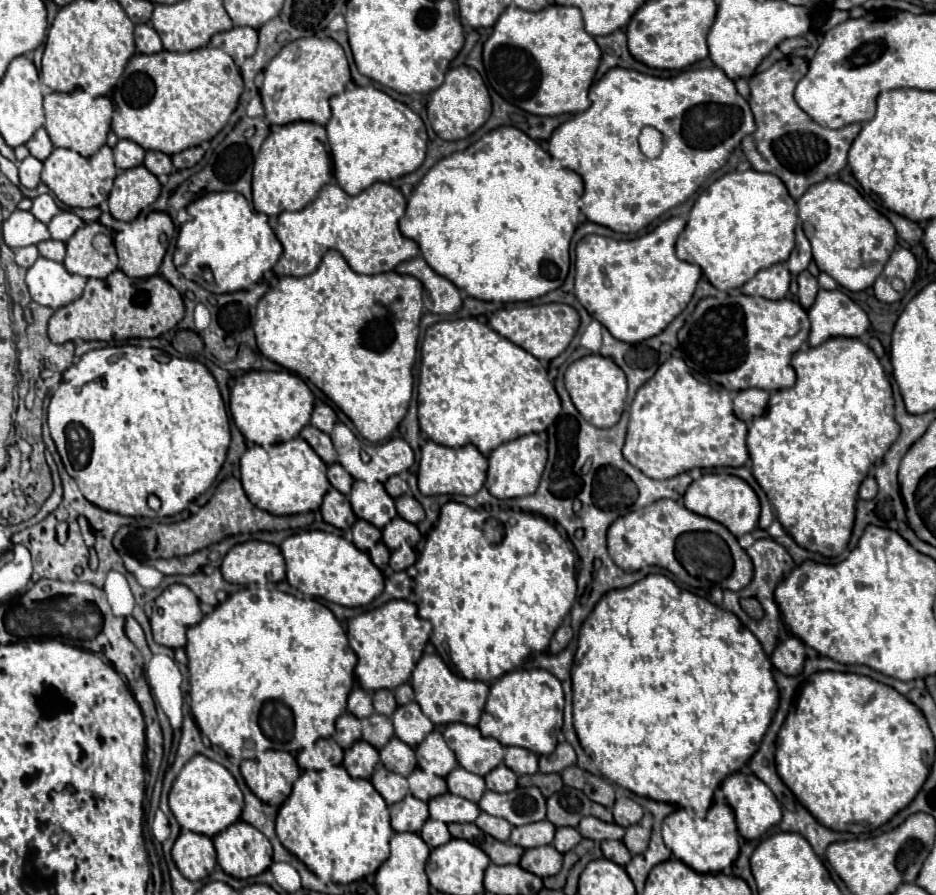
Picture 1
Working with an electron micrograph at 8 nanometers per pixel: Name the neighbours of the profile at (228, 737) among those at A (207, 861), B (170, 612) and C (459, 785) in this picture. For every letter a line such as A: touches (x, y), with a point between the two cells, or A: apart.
A: apart
B: touches (195, 624)
C: apart

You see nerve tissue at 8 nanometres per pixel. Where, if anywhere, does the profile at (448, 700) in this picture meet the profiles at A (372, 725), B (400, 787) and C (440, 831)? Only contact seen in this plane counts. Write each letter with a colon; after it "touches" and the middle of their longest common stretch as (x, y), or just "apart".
A: apart
B: apart
C: apart

